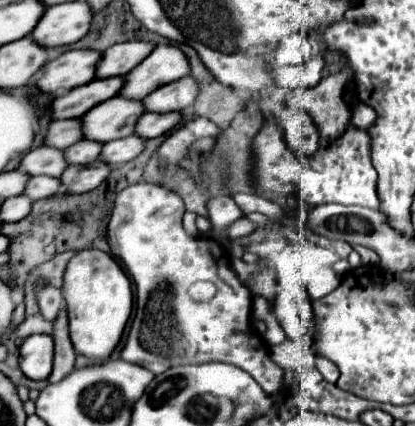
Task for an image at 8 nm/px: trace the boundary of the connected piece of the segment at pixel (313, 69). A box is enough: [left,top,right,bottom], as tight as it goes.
[275,53,325,89]

